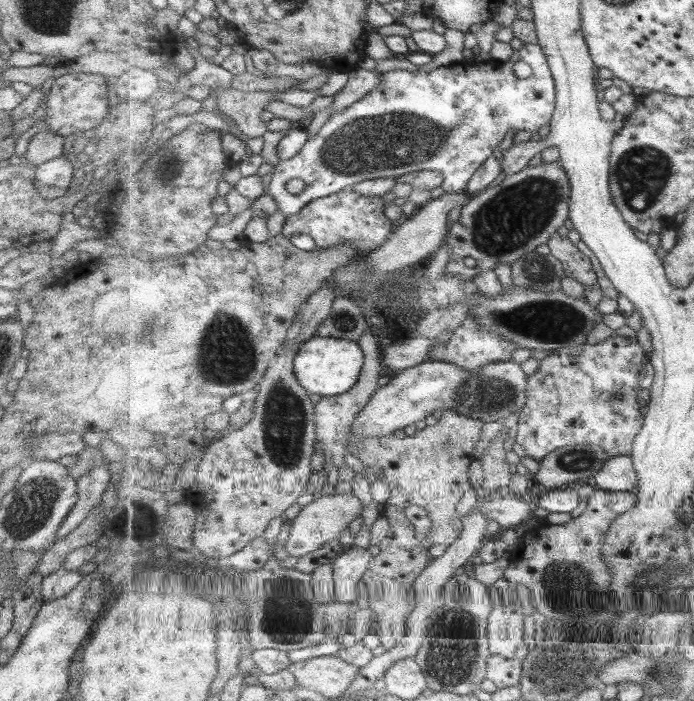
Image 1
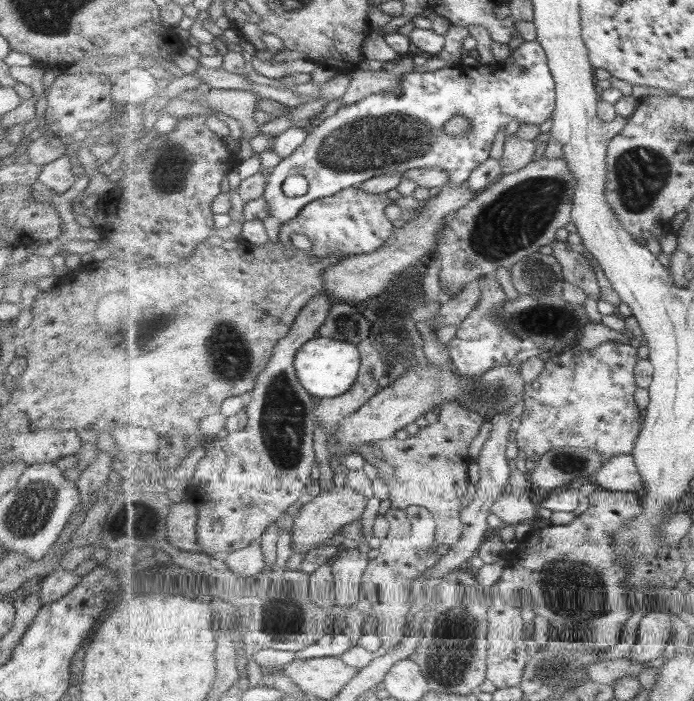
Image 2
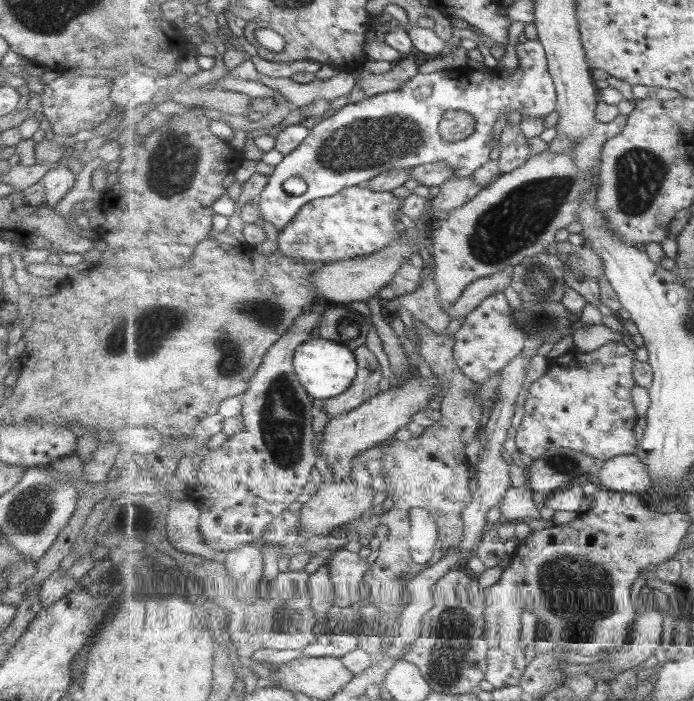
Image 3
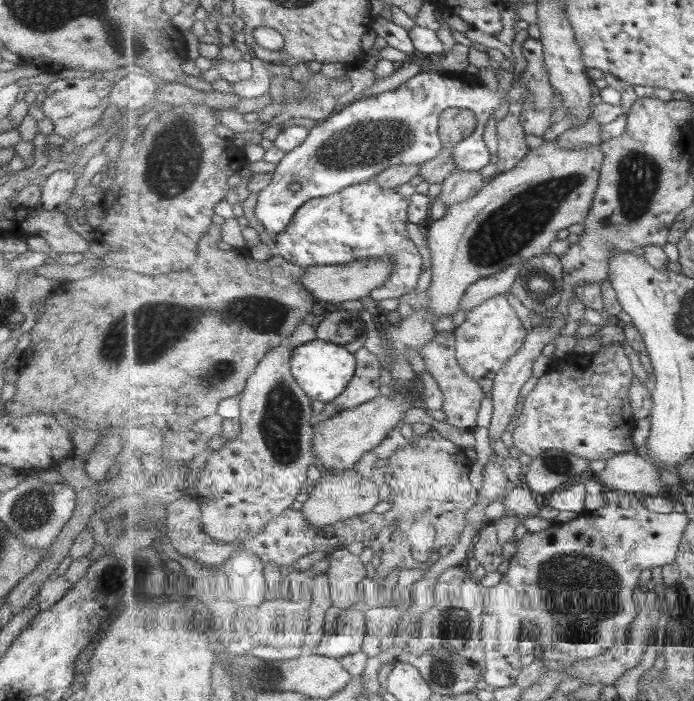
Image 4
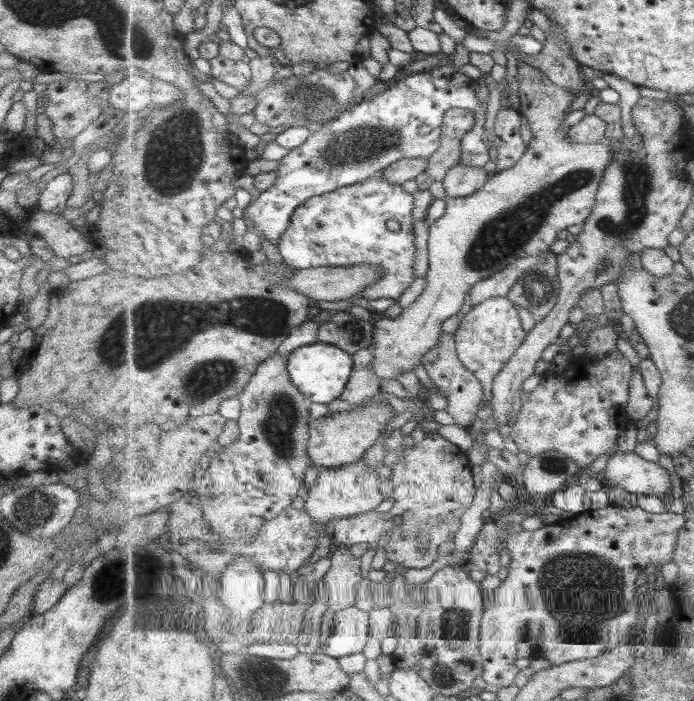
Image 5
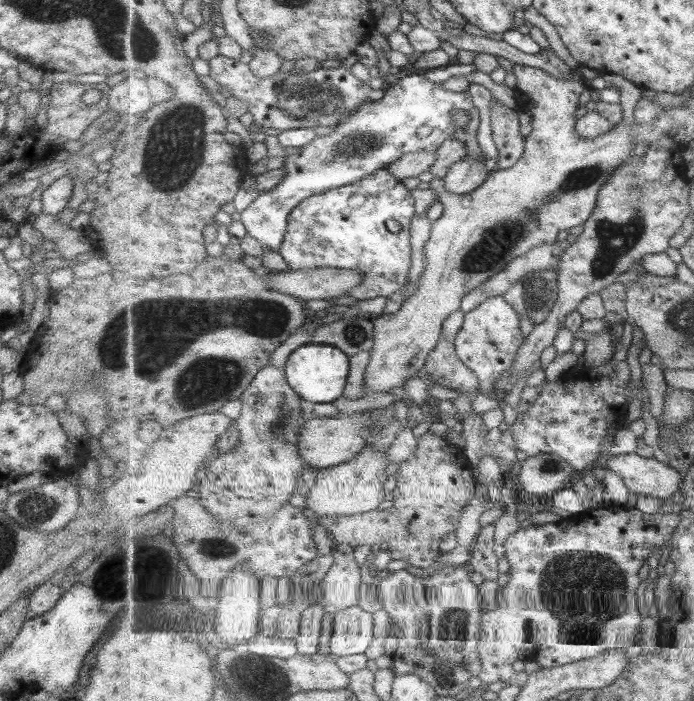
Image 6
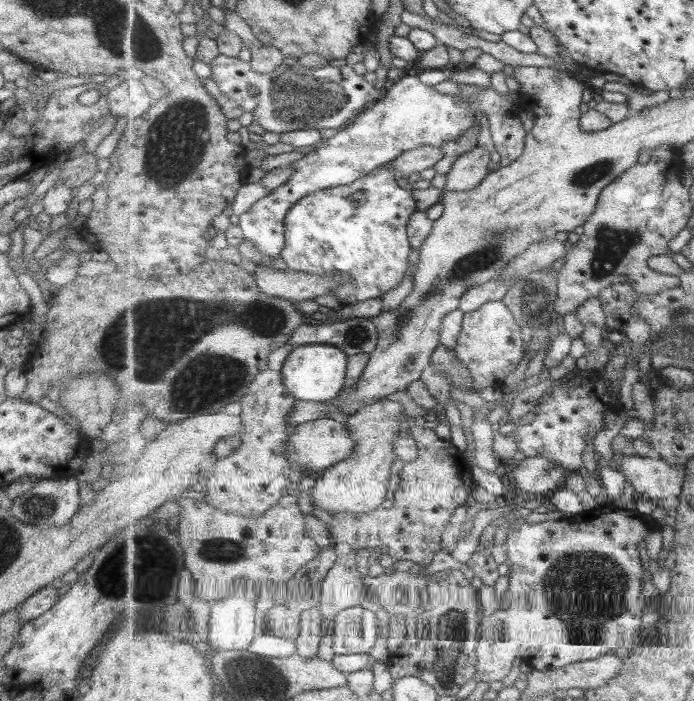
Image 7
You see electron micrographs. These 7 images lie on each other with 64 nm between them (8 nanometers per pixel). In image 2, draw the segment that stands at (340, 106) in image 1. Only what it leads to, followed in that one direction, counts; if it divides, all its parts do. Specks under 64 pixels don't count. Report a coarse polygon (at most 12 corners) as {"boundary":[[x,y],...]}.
{"boundary":[[410,55],[386,71],[356,70],[343,106],[397,91],[413,72]]}

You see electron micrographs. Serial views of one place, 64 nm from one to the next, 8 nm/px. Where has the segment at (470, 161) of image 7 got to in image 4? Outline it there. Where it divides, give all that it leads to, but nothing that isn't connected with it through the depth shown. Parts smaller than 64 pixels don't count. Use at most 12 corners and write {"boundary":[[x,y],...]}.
{"boundary":[[453,172],[439,199],[446,208],[477,196],[480,172]]}

